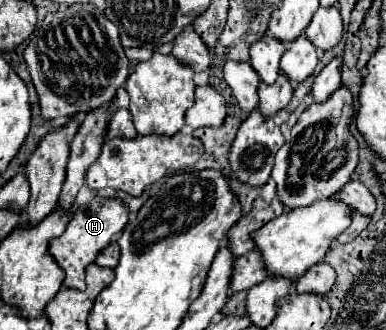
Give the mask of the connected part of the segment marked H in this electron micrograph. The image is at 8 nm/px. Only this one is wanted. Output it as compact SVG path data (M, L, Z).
M96 197L88 205L76 205L74 207L74 219L68 223L66 231L50 241L50 253L58 261L58 265L66 271L64 285L74 287L84 291L86 289L86 267L92 265L98 257L98 251L108 247L114 237L124 231L128 223L128 205L122 203L120 199L110 199L110 197Z

